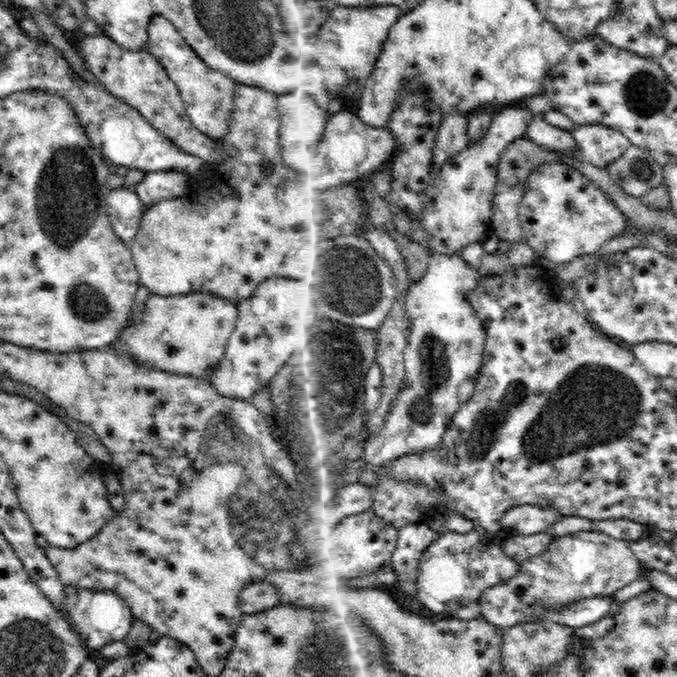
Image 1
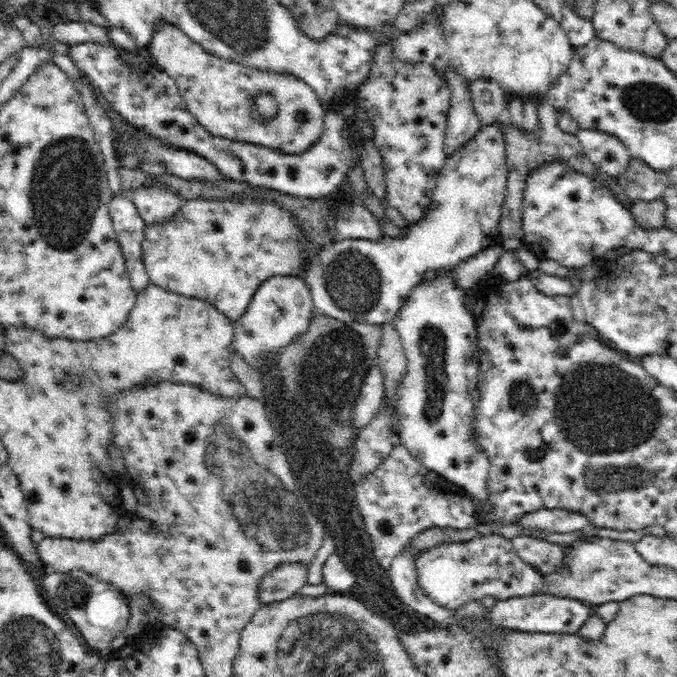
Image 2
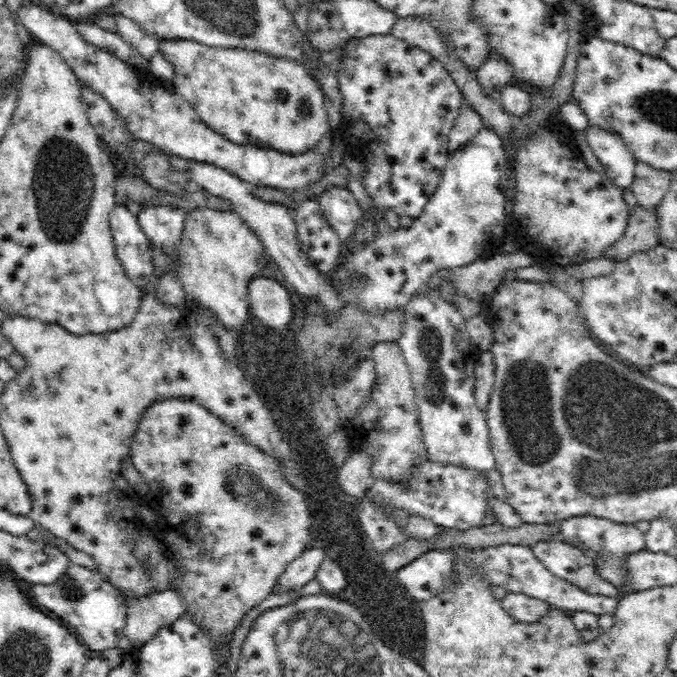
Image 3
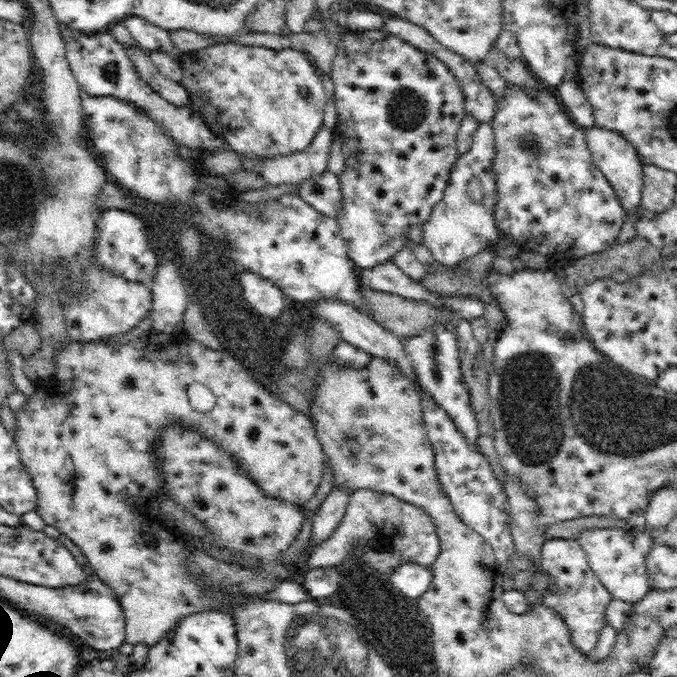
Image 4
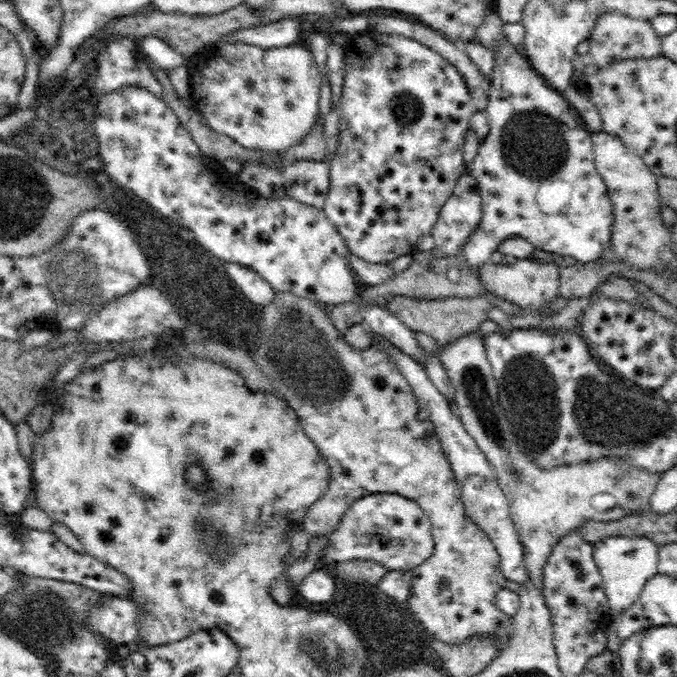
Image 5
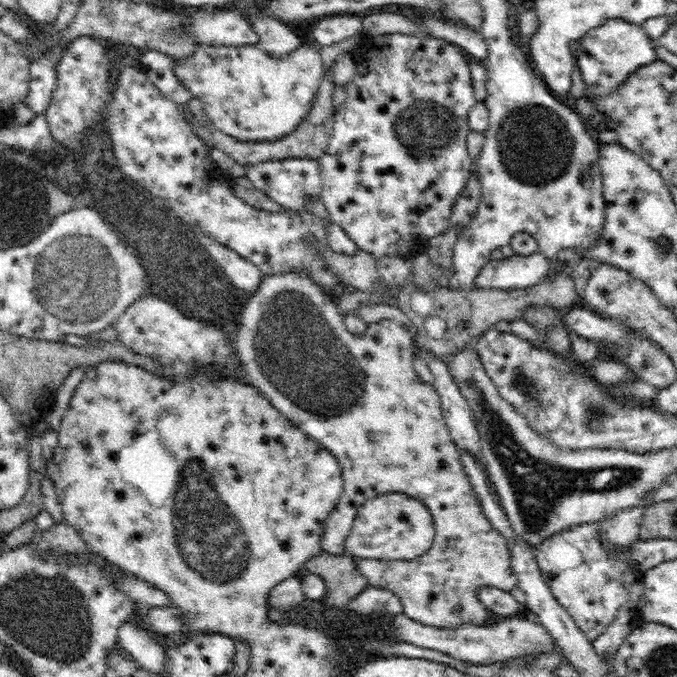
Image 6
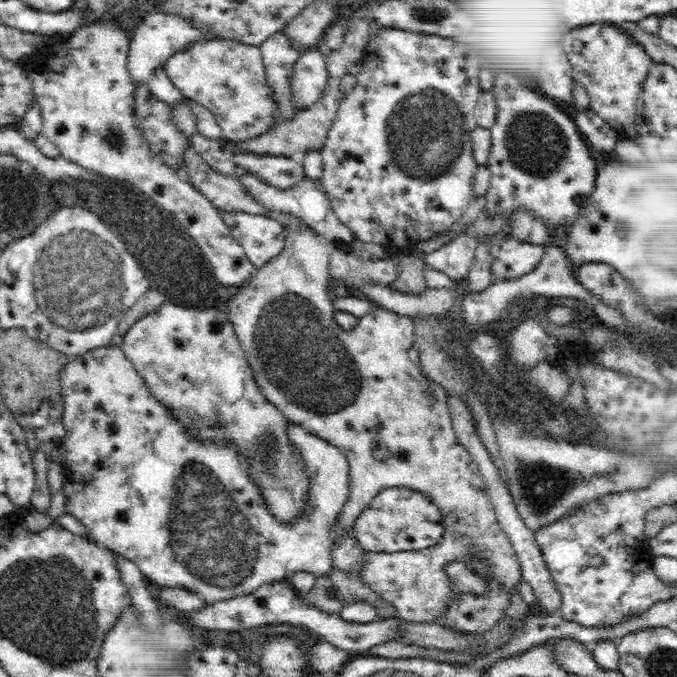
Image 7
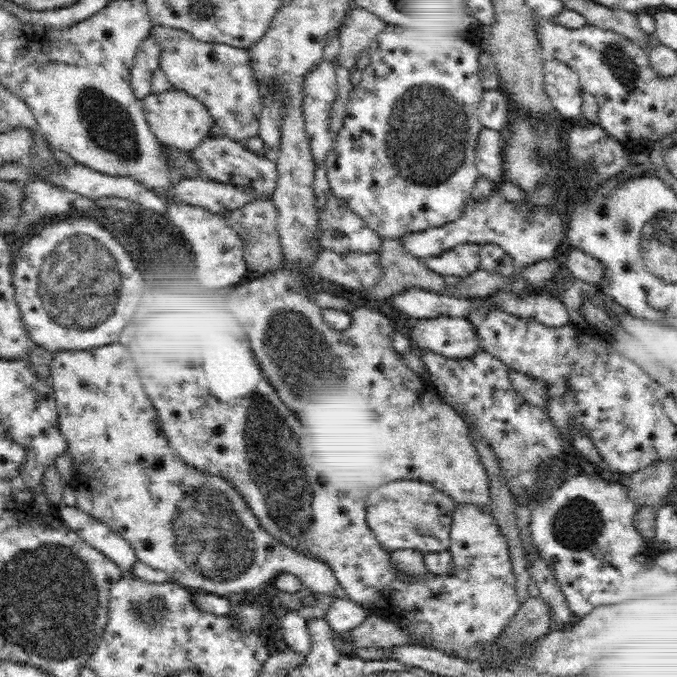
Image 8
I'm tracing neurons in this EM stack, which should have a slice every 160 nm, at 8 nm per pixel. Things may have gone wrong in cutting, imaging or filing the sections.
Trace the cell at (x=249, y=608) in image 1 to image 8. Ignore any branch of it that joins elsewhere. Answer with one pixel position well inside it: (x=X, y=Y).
(x=405, y=515)

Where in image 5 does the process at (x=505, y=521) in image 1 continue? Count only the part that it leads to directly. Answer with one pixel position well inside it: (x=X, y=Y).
(x=626, y=563)

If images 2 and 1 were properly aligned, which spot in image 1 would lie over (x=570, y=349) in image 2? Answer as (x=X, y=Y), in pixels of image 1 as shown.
(x=570, y=344)

